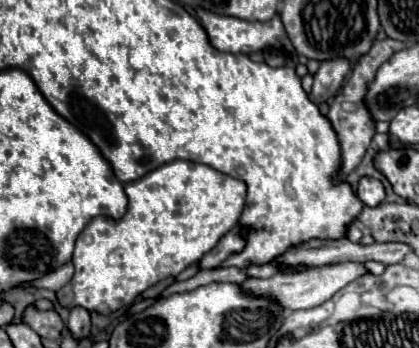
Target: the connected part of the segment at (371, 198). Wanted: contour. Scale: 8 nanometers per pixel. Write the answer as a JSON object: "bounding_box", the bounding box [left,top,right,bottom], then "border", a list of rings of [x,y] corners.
{"bounding_box":[357,177,385,207],"border":[[[363,177],[359,181],[359,187],[357,187],[357,197],[367,205],[367,207],[377,207],[379,203],[383,203],[385,199],[385,187],[381,181],[377,179],[369,179],[369,177]]]}

